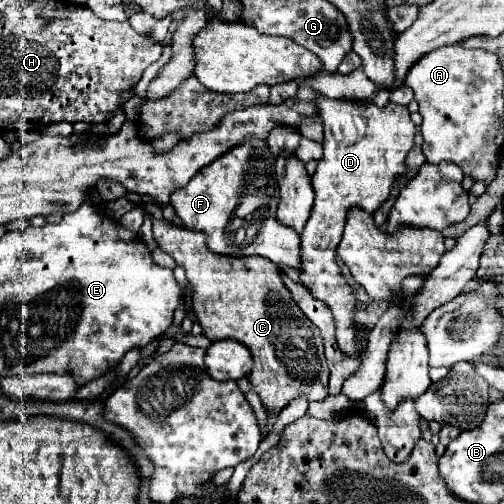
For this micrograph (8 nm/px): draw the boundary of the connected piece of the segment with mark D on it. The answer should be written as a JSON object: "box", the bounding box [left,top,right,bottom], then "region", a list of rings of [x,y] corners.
{"box":[301,95,415,355],"region":[[[317,95],[315,101],[325,127],[325,139],[323,139],[325,153],[323,159],[319,159],[315,175],[311,177],[315,189],[315,205],[301,233],[301,245],[303,245],[301,283],[309,287],[315,299],[331,307],[337,325],[337,343],[343,353],[355,355],[357,337],[355,337],[353,309],[357,301],[353,297],[351,287],[341,277],[335,249],[343,235],[347,209],[359,205],[365,211],[373,213],[389,197],[393,179],[405,171],[405,155],[413,149],[415,133],[407,106],[389,102],[383,109],[379,109],[371,101],[329,99],[325,95]]]}

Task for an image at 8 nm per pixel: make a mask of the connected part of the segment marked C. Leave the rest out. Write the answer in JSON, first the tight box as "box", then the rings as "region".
{"box":[151,219,329,413],"region":[[[167,219],[151,221],[153,239],[187,271],[191,305],[195,319],[203,327],[203,335],[213,341],[235,339],[251,349],[255,365],[249,379],[265,409],[269,413],[279,413],[295,397],[305,397],[309,401],[325,399],[329,367],[323,355],[323,339],[319,329],[295,307],[277,265],[259,255],[215,255],[207,247],[203,231],[187,231],[187,227]]]}

